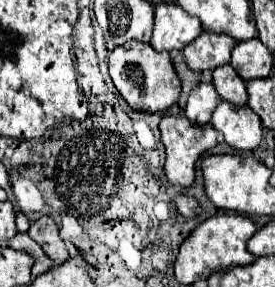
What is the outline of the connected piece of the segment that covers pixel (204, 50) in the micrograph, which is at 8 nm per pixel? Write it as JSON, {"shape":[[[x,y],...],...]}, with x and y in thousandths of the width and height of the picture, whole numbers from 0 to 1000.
{"shape":[[[735,115],[691,157],[662,171],[676,220],[705,247],[749,247],[785,240],[793,226],[836,220],[836,185],[858,164],[865,143],[822,129],[815,115]]]}

